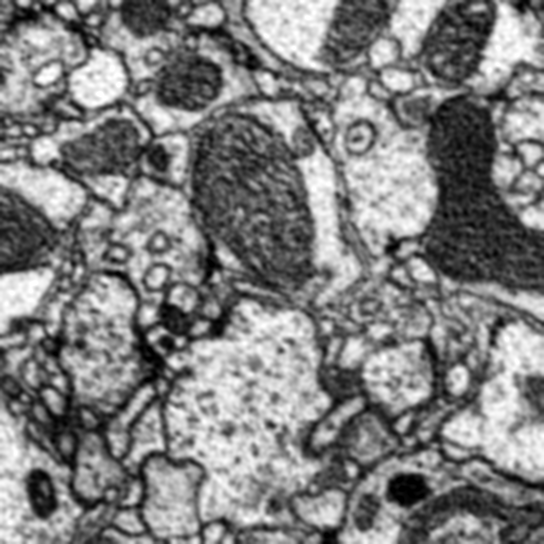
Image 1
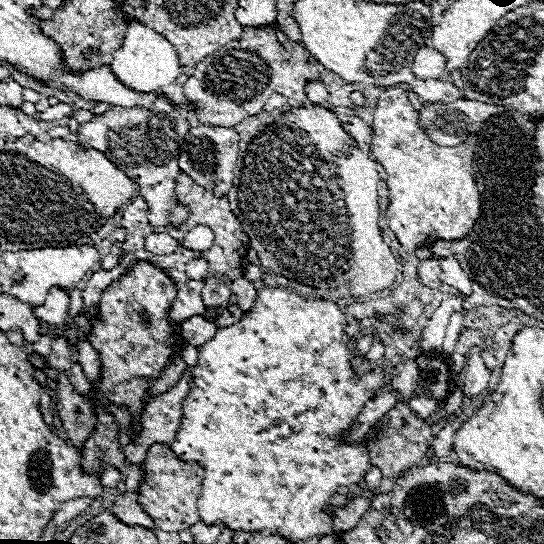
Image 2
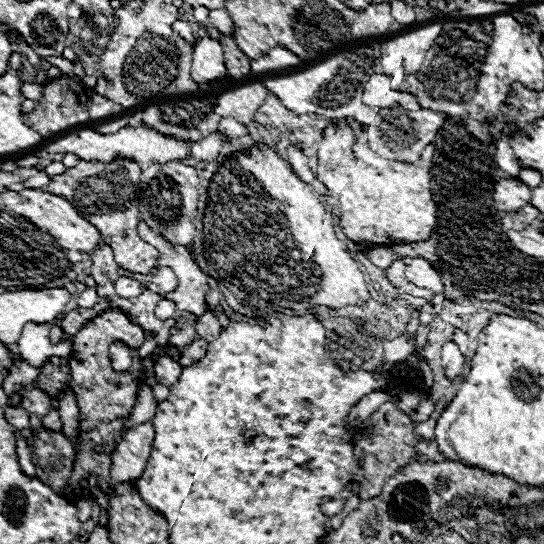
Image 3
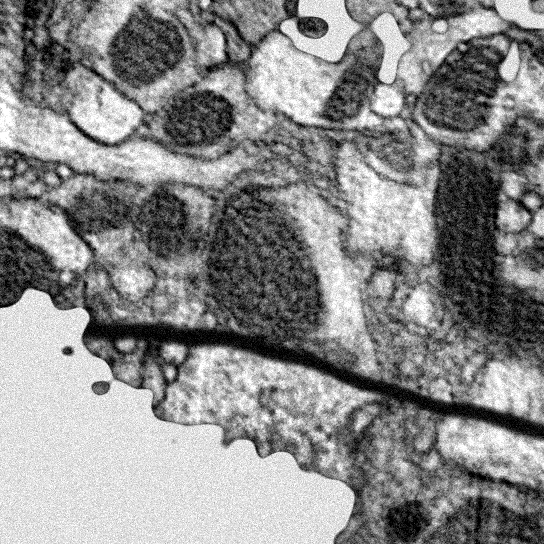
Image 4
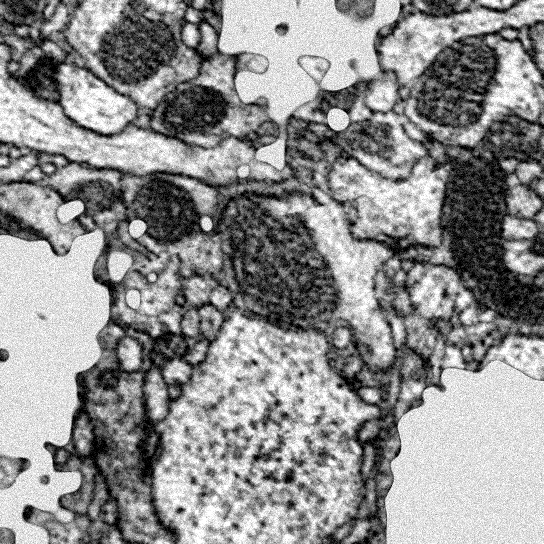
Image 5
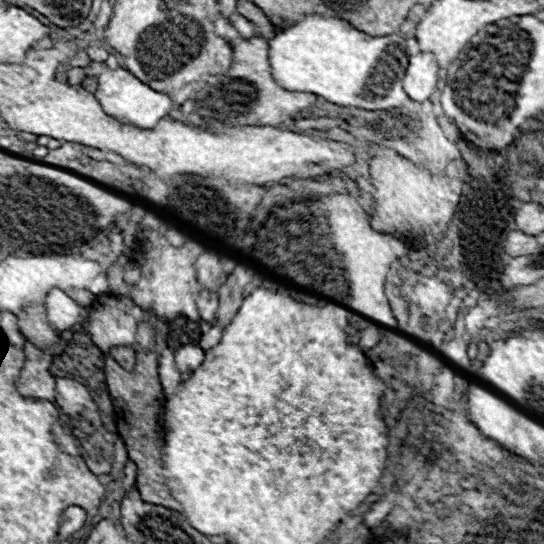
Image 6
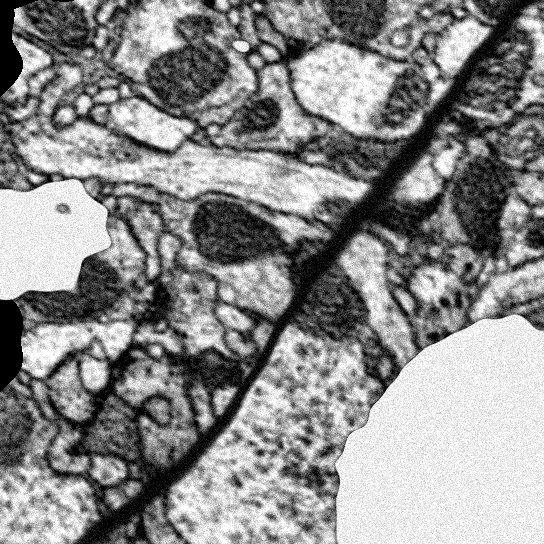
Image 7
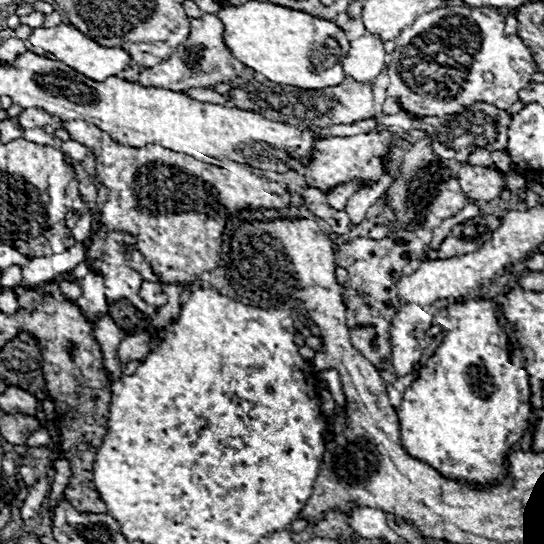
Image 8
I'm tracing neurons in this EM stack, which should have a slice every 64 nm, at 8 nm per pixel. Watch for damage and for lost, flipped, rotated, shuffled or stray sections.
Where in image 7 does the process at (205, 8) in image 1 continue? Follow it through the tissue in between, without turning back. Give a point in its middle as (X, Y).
(270, 54)

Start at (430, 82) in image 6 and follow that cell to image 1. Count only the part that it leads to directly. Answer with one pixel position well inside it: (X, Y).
(384, 53)

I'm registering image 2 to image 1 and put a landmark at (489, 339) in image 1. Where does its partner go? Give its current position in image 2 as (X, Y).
(510, 349)

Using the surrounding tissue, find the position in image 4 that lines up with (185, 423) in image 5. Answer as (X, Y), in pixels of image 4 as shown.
(180, 409)

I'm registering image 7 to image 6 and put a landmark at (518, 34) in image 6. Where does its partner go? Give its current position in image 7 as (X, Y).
(515, 35)

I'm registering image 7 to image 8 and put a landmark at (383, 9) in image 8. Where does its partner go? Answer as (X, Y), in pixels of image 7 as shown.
(456, 49)

